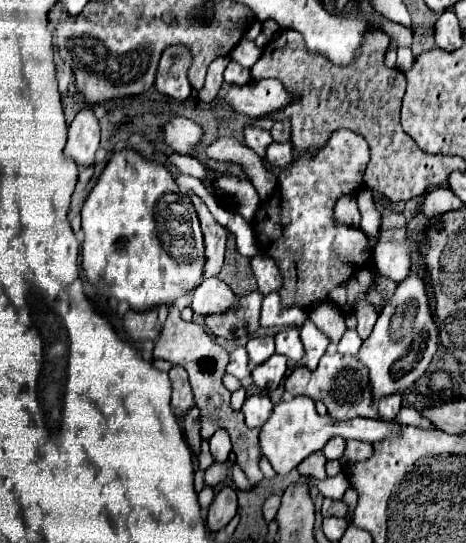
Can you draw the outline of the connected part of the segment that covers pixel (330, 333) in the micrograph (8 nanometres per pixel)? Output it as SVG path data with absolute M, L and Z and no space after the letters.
M315 305L315 311L309 313L309 319L315 323L315 327L319 327L329 339L329 353L337 351L337 343L345 333L345 319L343 313L339 313L339 309L333 309L335 305Z

